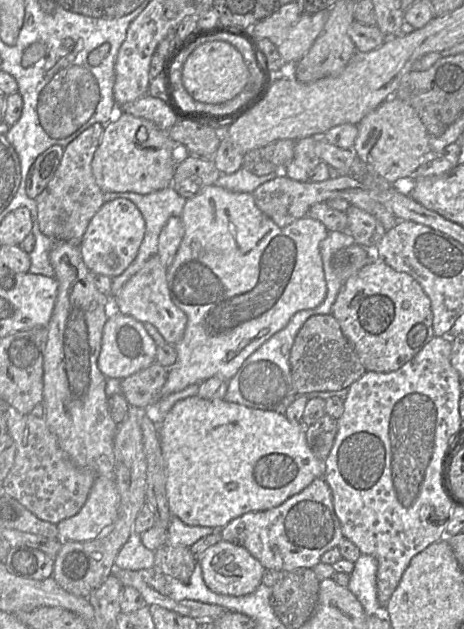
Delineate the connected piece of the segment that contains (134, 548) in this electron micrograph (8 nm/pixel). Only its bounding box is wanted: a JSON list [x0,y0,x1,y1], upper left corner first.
[114,531,154,571]

